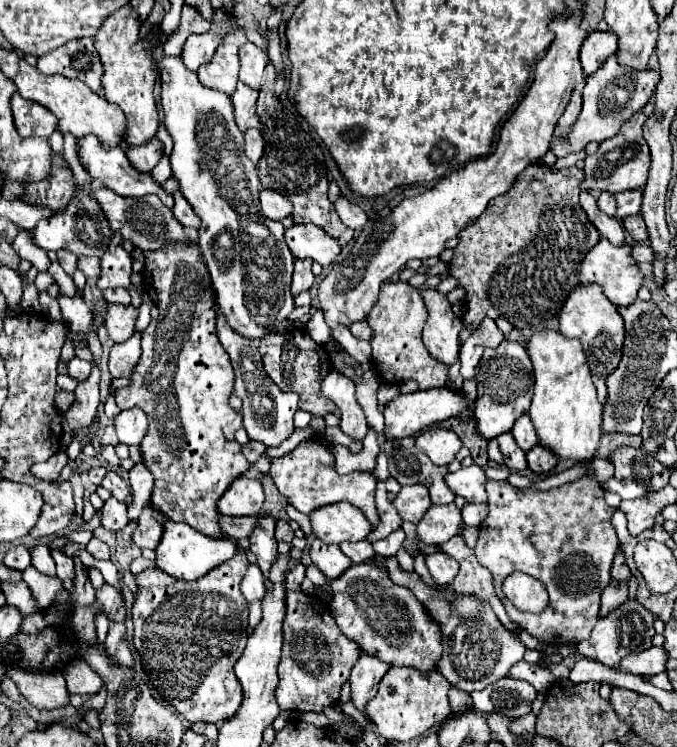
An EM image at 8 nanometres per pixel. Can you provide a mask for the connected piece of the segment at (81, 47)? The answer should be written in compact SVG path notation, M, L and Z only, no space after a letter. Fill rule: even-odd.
M94 38L70 40L68 44L38 58L36 68L42 74L62 74L66 78L82 80L96 94L104 94L102 88L102 62L94 48Z

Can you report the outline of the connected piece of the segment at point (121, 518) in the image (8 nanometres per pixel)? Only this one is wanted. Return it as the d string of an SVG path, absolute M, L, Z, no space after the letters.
M108 498L102 508L102 526L106 530L122 530L128 524L128 514L126 514L126 502L120 502L116 498Z

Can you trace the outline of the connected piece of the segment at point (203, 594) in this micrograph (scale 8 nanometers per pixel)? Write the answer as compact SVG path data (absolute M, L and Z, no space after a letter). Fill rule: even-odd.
M238 544L238 552L224 562L222 566L210 570L210 574L186 582L178 580L158 566L146 568L142 574L136 576L140 586L140 594L132 606L134 618L134 646L142 656L142 666L154 684L154 688L168 700L190 724L194 722L220 722L238 710L242 702L242 688L234 674L234 664L242 656L246 646L246 630L248 630L248 608L250 604L240 592L240 582L250 566L248 550Z

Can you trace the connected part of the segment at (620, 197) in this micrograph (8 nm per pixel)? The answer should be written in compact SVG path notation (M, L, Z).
M628 190L628 192L620 192L616 194L616 204L618 204L618 218L626 218L626 216L634 216L641 210L643 190Z

